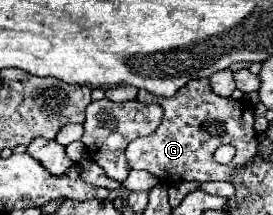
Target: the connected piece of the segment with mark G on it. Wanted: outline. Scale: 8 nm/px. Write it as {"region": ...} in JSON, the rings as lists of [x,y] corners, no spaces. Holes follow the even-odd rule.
{"region":[[[206,78],[190,80],[170,98],[160,98],[140,90],[136,100],[144,104],[160,104],[164,108],[164,118],[156,132],[144,138],[136,138],[126,148],[128,164],[134,170],[148,170],[166,186],[176,184],[178,180],[229,181],[234,176],[234,170],[244,168],[256,155],[254,110],[248,108],[242,100],[214,94]],[[222,144],[232,144],[236,148],[236,156],[229,165],[218,166],[212,154]]]}

